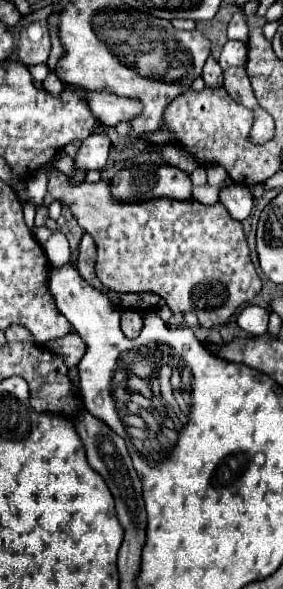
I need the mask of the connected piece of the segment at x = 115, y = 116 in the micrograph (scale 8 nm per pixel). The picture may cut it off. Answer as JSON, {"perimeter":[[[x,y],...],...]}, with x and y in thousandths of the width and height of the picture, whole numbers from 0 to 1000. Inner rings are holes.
{"perimeter":[[[244,144],[244,151],[230,151],[237,158],[272,158],[322,185],[322,192],[364,209],[364,212],[392,212],[406,216],[428,205],[449,205],[463,199],[477,199],[498,188],[498,178],[470,168],[449,165],[420,165],[420,161],[392,161],[392,158],[343,158],[343,154],[307,154],[286,151],[272,144]]]}

